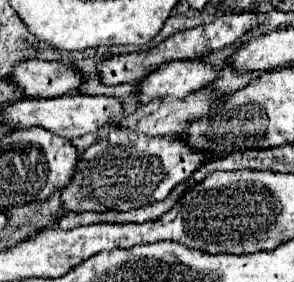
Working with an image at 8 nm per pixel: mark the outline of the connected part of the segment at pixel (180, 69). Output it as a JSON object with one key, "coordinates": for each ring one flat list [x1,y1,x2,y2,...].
{"coordinates":[[192,59,192,61,172,61,164,63,142,81,138,81,138,101,150,103,152,99,174,97,184,99,190,93,200,91,204,85,212,83,216,73,210,65]]}

